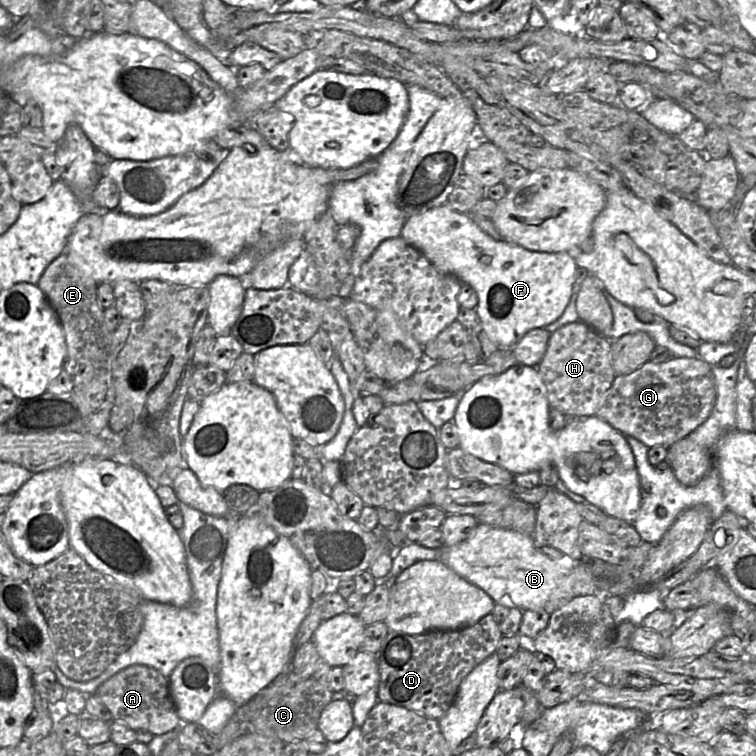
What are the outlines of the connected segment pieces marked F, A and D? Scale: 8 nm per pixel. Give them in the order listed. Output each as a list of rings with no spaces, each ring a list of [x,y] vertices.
[[[448,204],[407,218],[400,236],[417,248],[440,272],[452,275],[462,284],[469,284],[475,289],[478,321],[500,349],[513,348],[528,331],[545,327],[558,319],[572,295],[578,266],[567,251],[538,252],[505,240],[494,240],[474,223],[470,214],[456,211]]]
[[[135,664],[122,669],[102,683],[94,695],[108,708],[113,719],[133,730],[147,730],[156,736],[183,724],[171,698],[168,678],[146,665]]]
[[[492,613],[484,616],[474,625],[458,630],[434,630],[419,635],[389,630],[377,653],[380,675],[378,700],[404,707],[425,718],[441,719],[452,705],[461,682],[478,664],[496,652],[502,637]]]

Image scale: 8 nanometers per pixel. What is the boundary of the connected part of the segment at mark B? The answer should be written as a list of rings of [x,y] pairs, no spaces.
[[[478,524],[464,541],[442,547],[440,561],[445,563],[459,576],[486,592],[495,604],[519,608],[522,611],[544,609],[549,613],[577,596],[595,594],[589,569],[578,565],[567,555],[552,559],[536,547],[532,536],[487,524]]]

